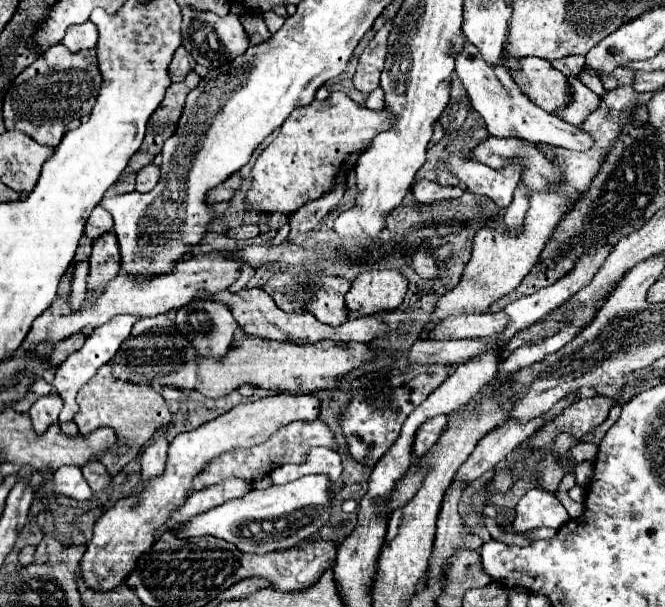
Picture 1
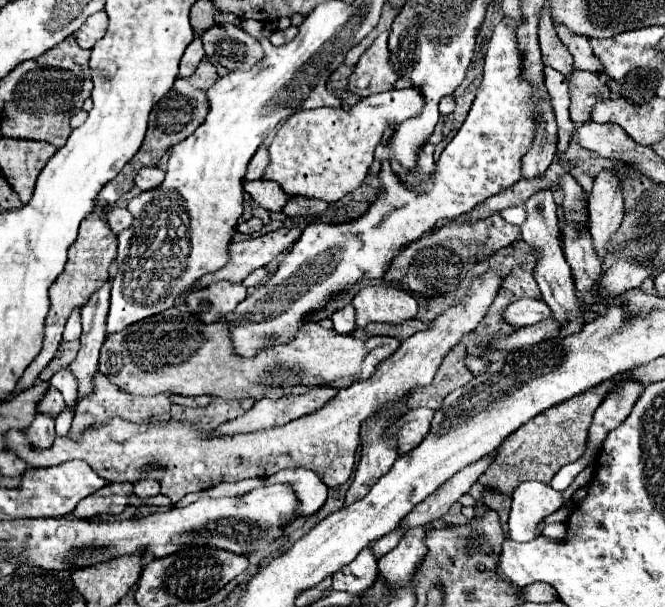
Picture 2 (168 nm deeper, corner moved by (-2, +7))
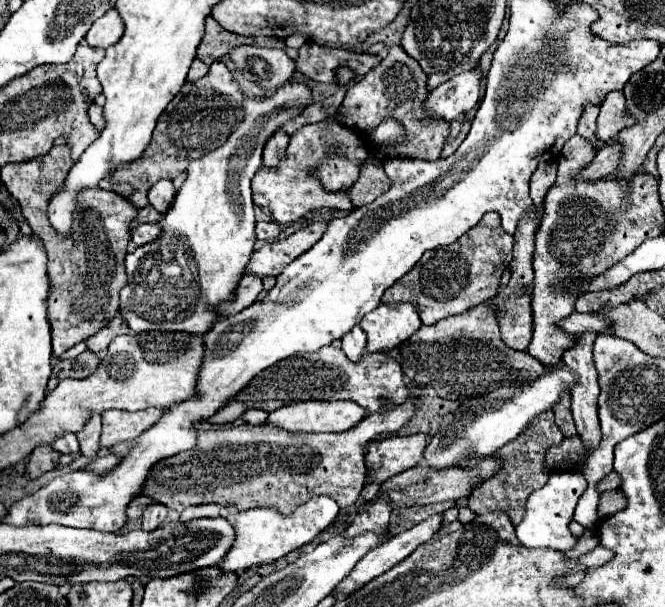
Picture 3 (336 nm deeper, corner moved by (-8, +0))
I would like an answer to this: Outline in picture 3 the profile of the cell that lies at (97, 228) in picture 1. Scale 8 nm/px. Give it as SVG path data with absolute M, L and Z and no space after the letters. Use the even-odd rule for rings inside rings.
M140 224L138 228L132 230L132 240L136 246L144 246L148 242L154 242L158 236L160 236L158 224Z

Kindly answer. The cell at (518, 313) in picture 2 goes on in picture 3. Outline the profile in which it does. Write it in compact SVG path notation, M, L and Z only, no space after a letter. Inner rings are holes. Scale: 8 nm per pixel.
M574 312L566 320L562 320L560 326L566 332L570 332L570 334L576 336L576 334L584 334L584 332L596 332L596 334L610 332L612 324L608 324L608 320L604 320L598 314L578 314L578 312Z

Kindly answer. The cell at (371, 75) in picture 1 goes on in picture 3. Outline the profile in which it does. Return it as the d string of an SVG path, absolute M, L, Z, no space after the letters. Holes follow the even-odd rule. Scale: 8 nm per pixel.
M392 46L388 50L388 56L374 70L370 70L360 82L348 88L346 98L338 108L334 120L354 130L364 140L364 146L368 148L368 152L382 162L398 158L398 154L404 154L406 158L416 158L416 160L438 160L444 140L450 134L450 124L442 118L428 116L422 112L422 104L426 96L428 96L428 76L420 68L420 64L412 56L408 56L400 46ZM386 118L394 118L396 122L402 124L404 140L394 142L390 146L372 144L370 134Z

